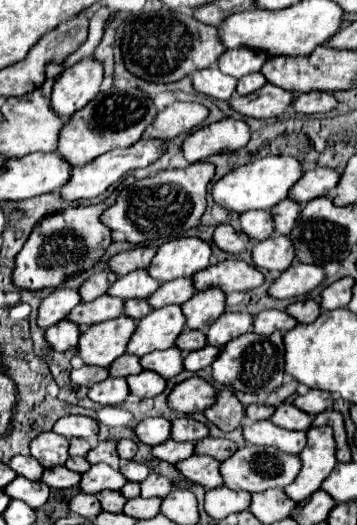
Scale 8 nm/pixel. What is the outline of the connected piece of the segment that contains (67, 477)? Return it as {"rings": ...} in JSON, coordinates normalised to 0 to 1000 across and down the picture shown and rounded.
{"rings":[[[179,888],[168,891],[134,891],[118,903],[118,918],[129,918],[140,930],[196,930],[196,926],[218,926],[230,914],[230,907],[218,899],[202,899]]]}

